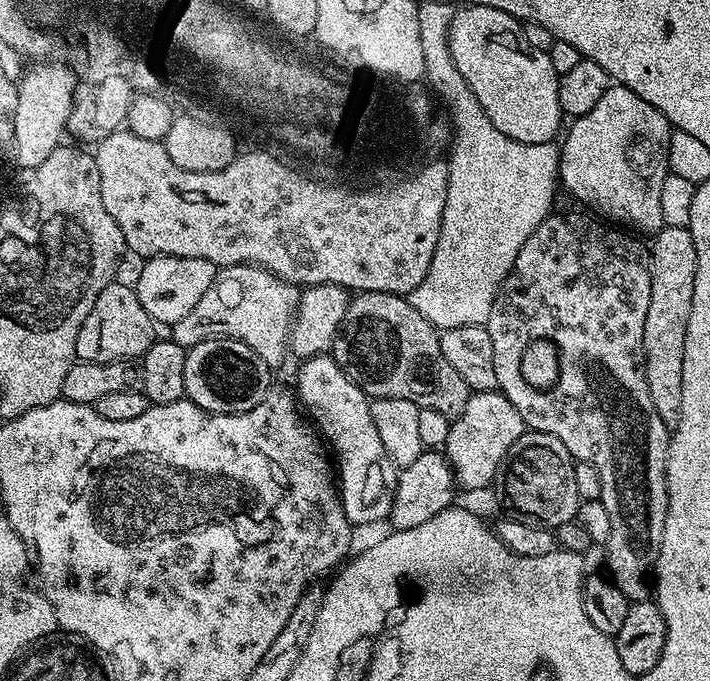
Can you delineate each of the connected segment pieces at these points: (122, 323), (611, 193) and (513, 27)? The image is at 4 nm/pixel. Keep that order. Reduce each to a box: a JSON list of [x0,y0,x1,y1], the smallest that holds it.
[[76,282,157,364],[558,83,674,234],[449,2,561,144]]

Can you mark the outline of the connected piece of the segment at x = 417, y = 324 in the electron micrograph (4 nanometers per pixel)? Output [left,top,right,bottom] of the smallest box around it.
[334,292,470,418]

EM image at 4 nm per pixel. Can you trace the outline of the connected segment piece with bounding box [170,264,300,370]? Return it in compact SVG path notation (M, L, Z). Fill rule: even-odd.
M235 264L220 268L216 280L202 294L194 310L186 318L171 325L170 339L189 349L207 340L237 340L246 342L262 362L276 370L290 352L292 326L298 316L300 292L297 285L282 281L257 264Z

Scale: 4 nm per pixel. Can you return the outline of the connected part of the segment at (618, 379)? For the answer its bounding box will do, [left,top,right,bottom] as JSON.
[487,212,670,602]

